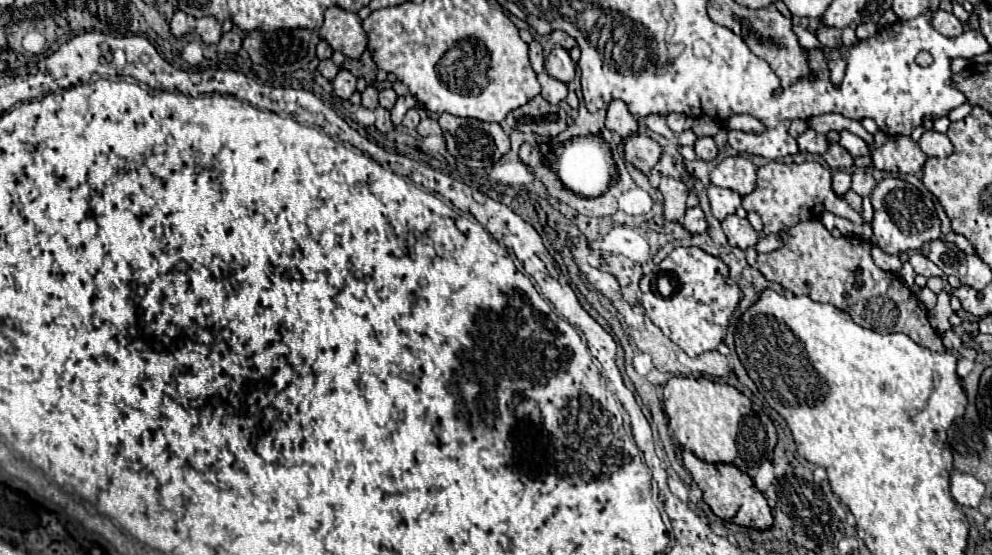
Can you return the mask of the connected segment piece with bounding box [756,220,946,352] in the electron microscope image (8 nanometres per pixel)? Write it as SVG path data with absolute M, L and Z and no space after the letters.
M820 220L800 222L788 230L784 248L758 254L756 268L772 282L782 284L796 296L810 296L816 302L834 304L846 310L852 320L878 334L902 332L916 344L934 352L946 352L940 336L928 322L928 310L920 306L916 294L892 272L878 268L872 260L872 242L862 238L834 238Z

